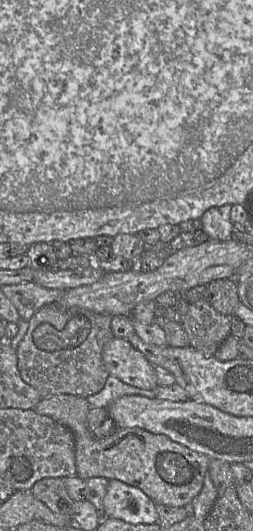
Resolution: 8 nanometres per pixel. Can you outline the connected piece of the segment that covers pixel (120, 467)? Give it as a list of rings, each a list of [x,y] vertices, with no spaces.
[[[69,394],[54,395],[41,399],[41,401],[34,406],[33,410],[40,415],[52,418],[72,432],[75,442],[76,476],[83,480],[92,477],[119,480],[127,485],[139,488],[152,499],[155,504],[183,507],[186,509],[189,508],[192,500],[200,493],[203,487],[204,477],[210,465],[209,458],[172,441],[165,435],[153,434],[136,427],[118,428],[114,434],[102,439],[96,439],[88,430],[87,418],[90,405],[85,398]]]

